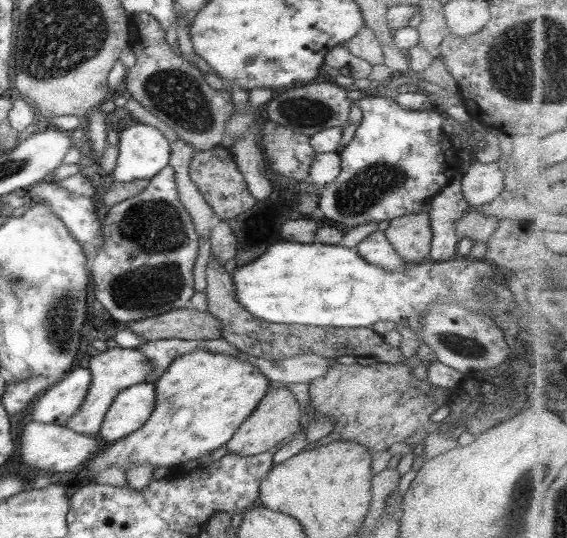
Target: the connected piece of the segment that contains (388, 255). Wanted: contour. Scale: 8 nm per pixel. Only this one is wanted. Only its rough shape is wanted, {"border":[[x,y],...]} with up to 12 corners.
{"border":[[379,229],[354,249],[387,270],[408,266]]}

